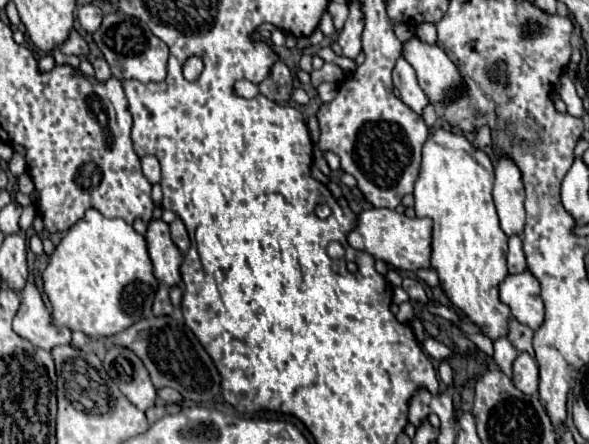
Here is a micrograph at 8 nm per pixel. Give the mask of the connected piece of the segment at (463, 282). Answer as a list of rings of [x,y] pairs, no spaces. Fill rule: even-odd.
[[[438,129],[424,143],[420,177],[414,185],[414,199],[416,199],[414,209],[416,209],[416,217],[430,217],[434,221],[430,265],[438,273],[440,287],[450,299],[450,303],[458,307],[476,327],[480,327],[480,331],[488,339],[496,341],[508,335],[510,309],[498,299],[498,285],[508,275],[506,271],[508,237],[498,225],[498,215],[492,201],[492,185],[494,185],[494,169],[488,155],[482,151],[476,151],[464,135]]]

